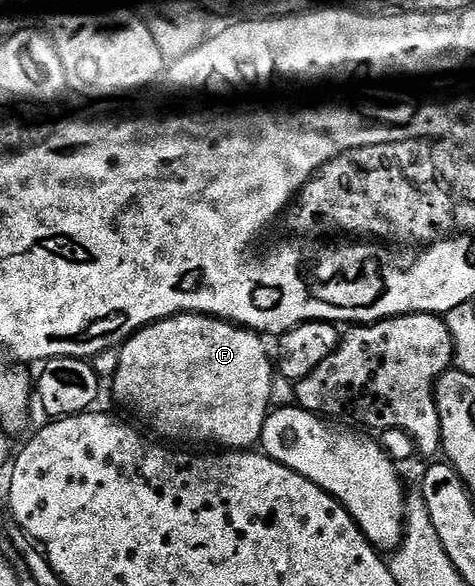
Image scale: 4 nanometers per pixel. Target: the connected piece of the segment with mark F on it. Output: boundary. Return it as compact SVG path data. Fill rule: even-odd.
M179 314L177 317L166 318L146 326L136 334L132 334L128 342L118 347L119 367L113 379L115 398L127 410L132 410L147 426L152 426L163 438L172 438L175 442L208 442L208 447L222 448L227 452L247 452L260 445L263 437L263 425L269 413L271 401L271 379L273 377L273 358L267 355L263 347L264 339L254 330L244 330L243 327L225 322L221 318L213 318L205 314Z

